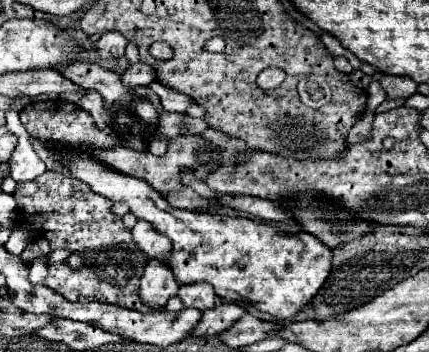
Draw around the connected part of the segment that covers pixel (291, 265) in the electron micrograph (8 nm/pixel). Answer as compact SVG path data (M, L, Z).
M62 149L58 153L72 177L88 183L92 191L108 197L112 203L124 201L136 217L152 223L158 233L172 241L172 251L164 263L172 269L180 285L206 281L222 299L258 303L260 311L278 319L290 319L312 301L332 269L332 249L316 237L314 245L306 245L296 235L276 233L276 229L264 221L174 209L158 191L148 189L148 185L136 177L112 173L112 169L72 149Z

